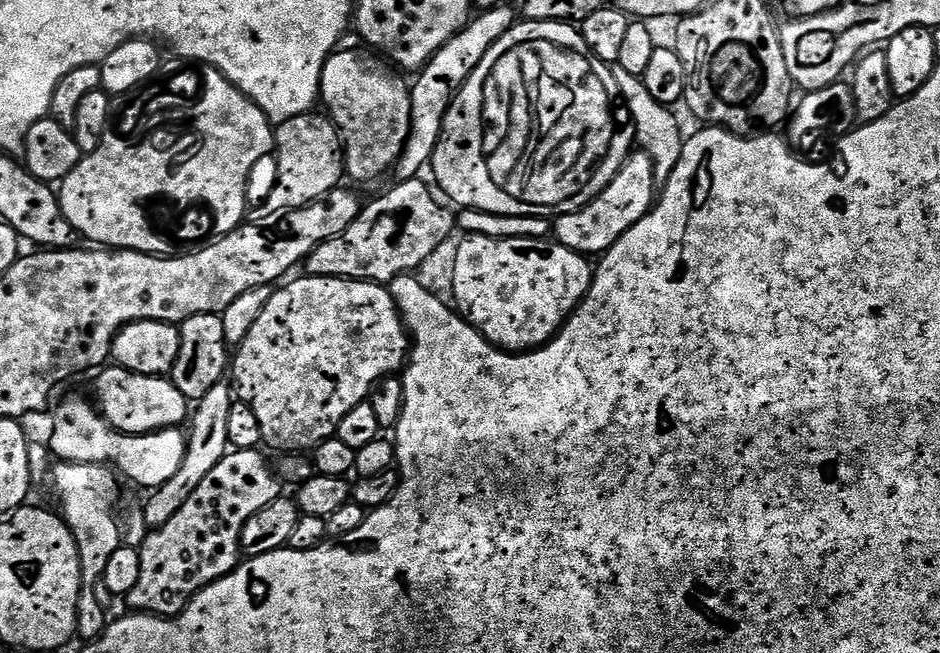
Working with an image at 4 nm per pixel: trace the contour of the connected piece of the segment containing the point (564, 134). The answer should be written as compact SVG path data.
M558 21L517 23L515 28L511 28L506 35L498 38L498 42L490 46L490 50L486 50L486 58L478 62L478 66L462 86L459 96L452 100L450 110L446 114L444 132L440 135L440 141L432 155L431 167L436 168L437 185L435 184L435 187L441 193L444 191L450 199L457 200L464 208L477 208L483 212L503 216L555 218L575 212L577 208L585 208L595 196L600 196L602 190L606 190L606 186L620 173L621 168L634 151L636 128L632 125L632 118L628 114L627 107L622 106L617 96L615 71L601 62L590 50L590 46L586 46L579 27Z

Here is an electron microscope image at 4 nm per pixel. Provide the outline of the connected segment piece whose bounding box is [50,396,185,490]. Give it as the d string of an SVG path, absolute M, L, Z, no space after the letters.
M72 396L57 406L56 417L52 420L52 444L50 443L51 455L57 461L71 464L106 464L115 469L125 481L127 481L126 479L133 480L138 487L148 488L147 490L162 487L166 482L170 482L170 478L174 478L174 474L178 474L184 461L185 449L183 447L160 448L161 437L156 434L128 436L125 432L119 432L105 420L104 413L100 411L99 407L91 399L88 400L83 400L80 396Z

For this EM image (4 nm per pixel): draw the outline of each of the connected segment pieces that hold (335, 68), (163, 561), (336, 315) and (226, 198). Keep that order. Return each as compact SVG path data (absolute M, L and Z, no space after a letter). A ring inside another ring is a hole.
M344 51L333 52L322 70L320 100L328 107L326 112L332 123L340 129L347 175L356 180L376 180L387 172L389 175L404 153L412 129L410 84L379 55Z
M237 448L198 482L198 490L160 528L153 528L140 545L142 574L126 603L132 612L177 616L193 598L215 580L233 572L242 562L244 528L270 502L282 495L282 480L260 448Z
M304 274L301 277L301 280L289 279L280 286L285 288L277 287L273 291L270 302L258 314L258 322L250 326L250 334L235 349L230 364L239 403L254 410L258 426L262 426L263 443L281 448L279 451L284 454L314 450L323 440L333 439L338 422L354 406L365 403L382 380L399 373L410 351L404 317L385 285L373 284L371 280L344 280L341 276Z
M183 58L168 59L161 65L159 84L149 82L139 91L129 92L119 101L120 104L111 109L108 128L100 145L95 150L81 155L78 166L66 174L66 178L58 185L60 209L70 222L70 226L81 237L84 236L96 246L108 250L123 250L125 252L145 252L151 256L174 256L191 254L203 248L213 240L230 234L235 228L245 223L244 211L248 208L248 179L256 168L259 160L264 160L274 152L274 125L266 113L253 102L242 90L238 90L217 70L213 64L194 63Z

